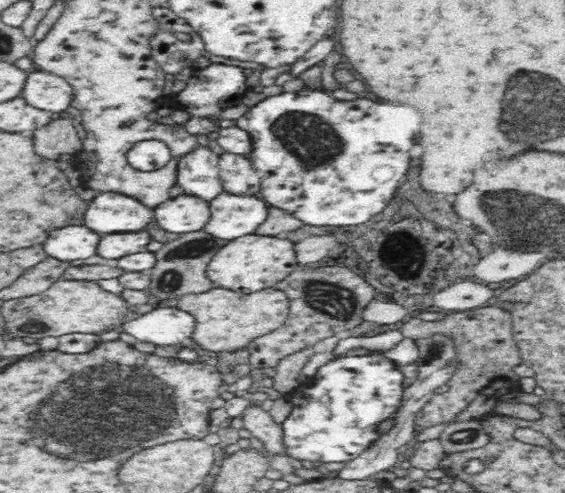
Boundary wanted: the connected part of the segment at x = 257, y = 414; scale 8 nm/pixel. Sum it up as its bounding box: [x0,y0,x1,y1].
[241,403,285,456]

